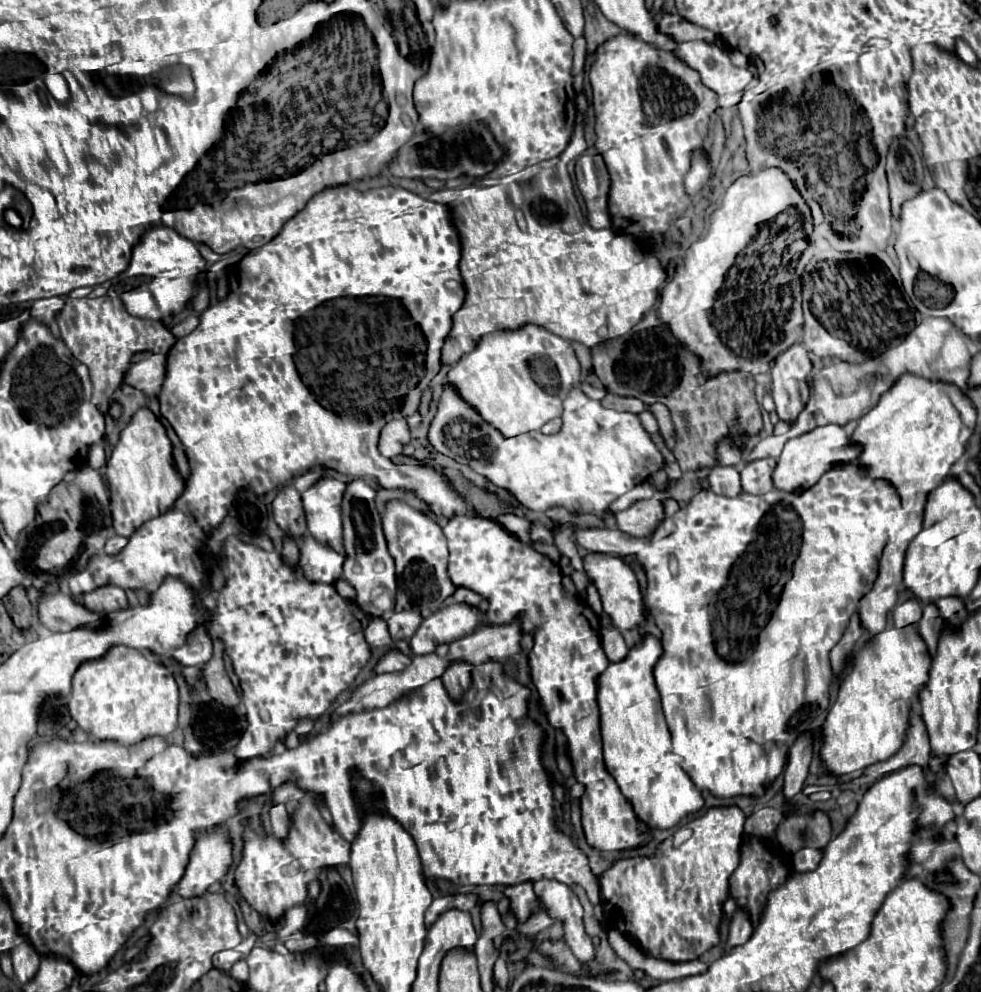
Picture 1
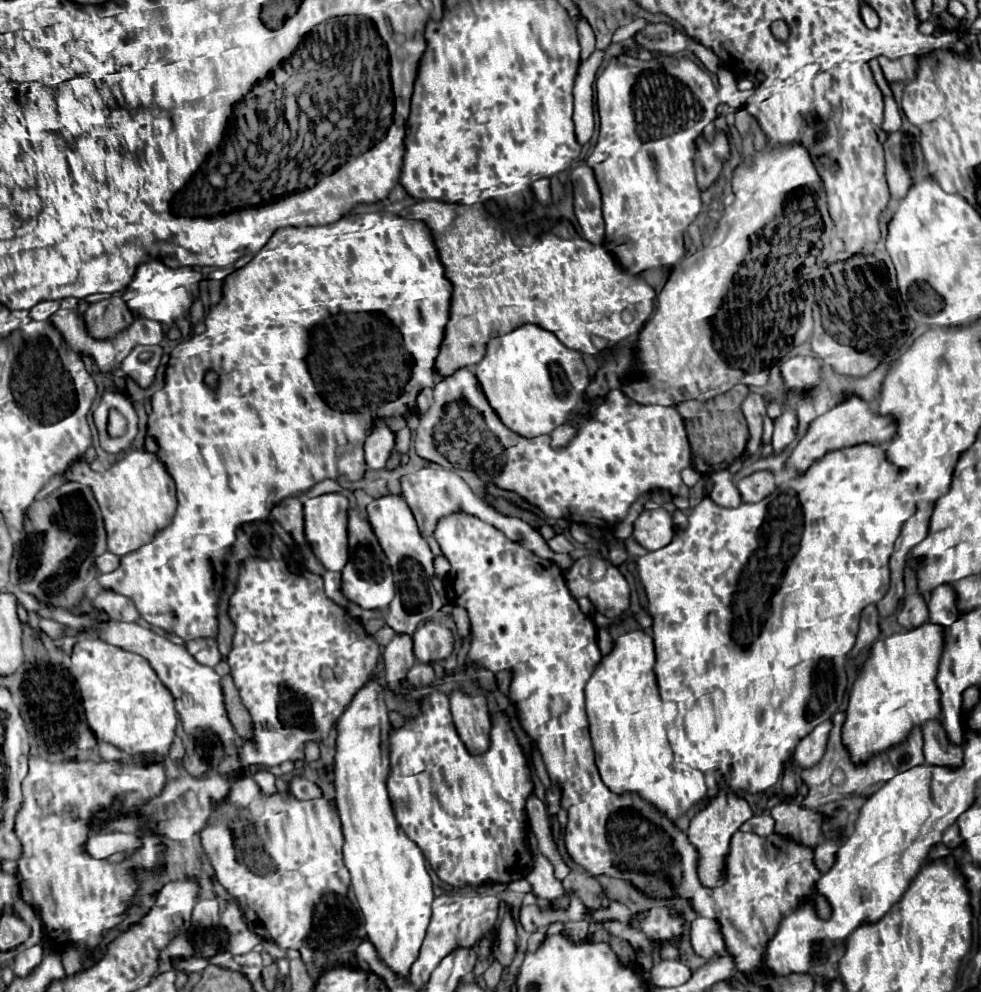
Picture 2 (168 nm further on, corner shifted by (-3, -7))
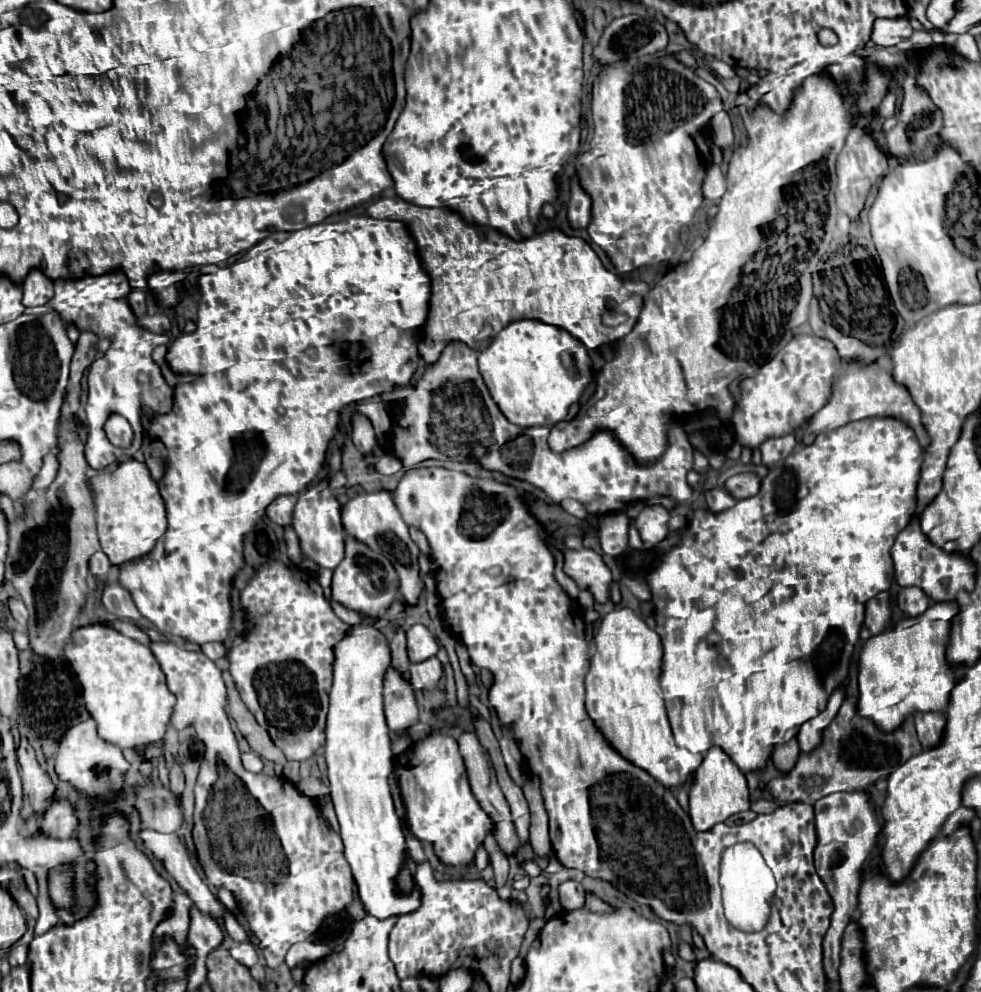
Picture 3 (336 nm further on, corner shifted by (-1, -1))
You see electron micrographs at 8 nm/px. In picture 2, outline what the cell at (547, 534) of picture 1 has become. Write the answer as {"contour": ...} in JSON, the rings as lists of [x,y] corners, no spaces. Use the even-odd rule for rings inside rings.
{"contour":[[[554,535],[550,541],[548,541],[548,547],[554,551],[554,553],[570,553],[574,547],[572,543],[564,537],[564,535]]]}

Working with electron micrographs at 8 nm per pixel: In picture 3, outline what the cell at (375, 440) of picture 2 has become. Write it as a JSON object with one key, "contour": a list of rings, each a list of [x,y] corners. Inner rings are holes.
{"contour":[[[362,413],[352,415],[352,443],[360,453],[368,453],[376,447],[376,435],[372,423]]]}

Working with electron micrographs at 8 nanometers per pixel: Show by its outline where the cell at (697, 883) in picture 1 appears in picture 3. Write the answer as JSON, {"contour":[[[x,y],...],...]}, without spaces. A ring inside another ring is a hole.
{"contour":[[[710,747],[702,765],[694,771],[694,781],[690,787],[690,817],[696,831],[708,831],[716,823],[726,821],[730,815],[750,809],[748,783],[740,767],[720,749]]]}

